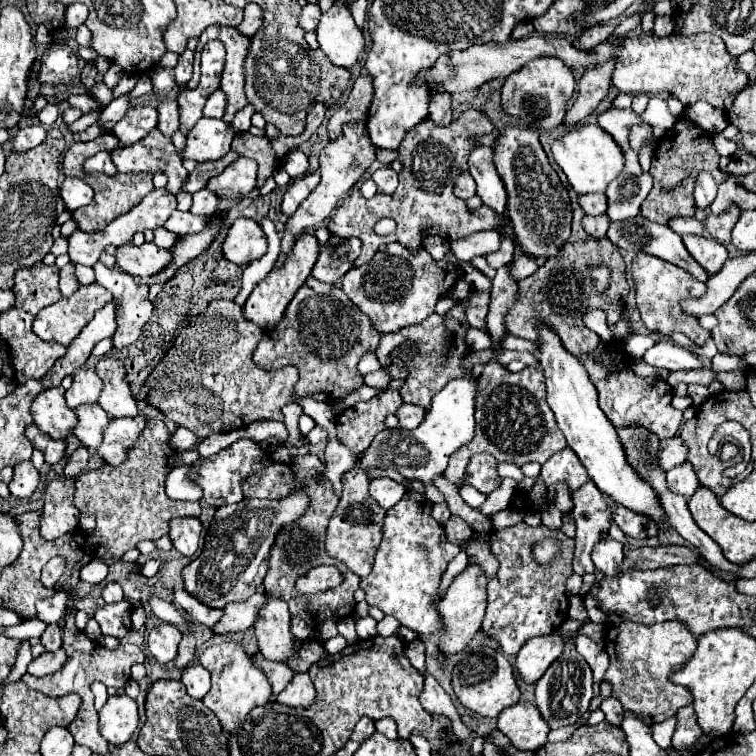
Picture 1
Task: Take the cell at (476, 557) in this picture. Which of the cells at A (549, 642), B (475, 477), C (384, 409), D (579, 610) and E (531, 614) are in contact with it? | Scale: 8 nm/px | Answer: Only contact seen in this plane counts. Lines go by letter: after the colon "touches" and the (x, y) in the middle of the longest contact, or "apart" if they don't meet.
A: apart
B: apart
C: apart
D: apart
E: touches (493, 556)

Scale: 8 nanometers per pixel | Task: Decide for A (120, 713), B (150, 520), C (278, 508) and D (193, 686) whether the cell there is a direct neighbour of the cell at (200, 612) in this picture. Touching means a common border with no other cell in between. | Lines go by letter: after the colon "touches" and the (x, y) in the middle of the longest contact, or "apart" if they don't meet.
A: apart
B: apart
C: touches (199, 600)
D: apart

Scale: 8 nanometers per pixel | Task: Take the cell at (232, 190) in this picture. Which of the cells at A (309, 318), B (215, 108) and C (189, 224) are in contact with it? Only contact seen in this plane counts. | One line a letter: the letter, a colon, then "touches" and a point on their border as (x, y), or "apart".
A: apart
B: apart
C: apart

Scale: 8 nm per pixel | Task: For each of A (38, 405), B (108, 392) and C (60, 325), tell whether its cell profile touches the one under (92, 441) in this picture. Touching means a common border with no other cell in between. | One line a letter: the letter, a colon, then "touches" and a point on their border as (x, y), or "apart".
A: touches (76, 421)
B: touches (104, 410)
C: apart

